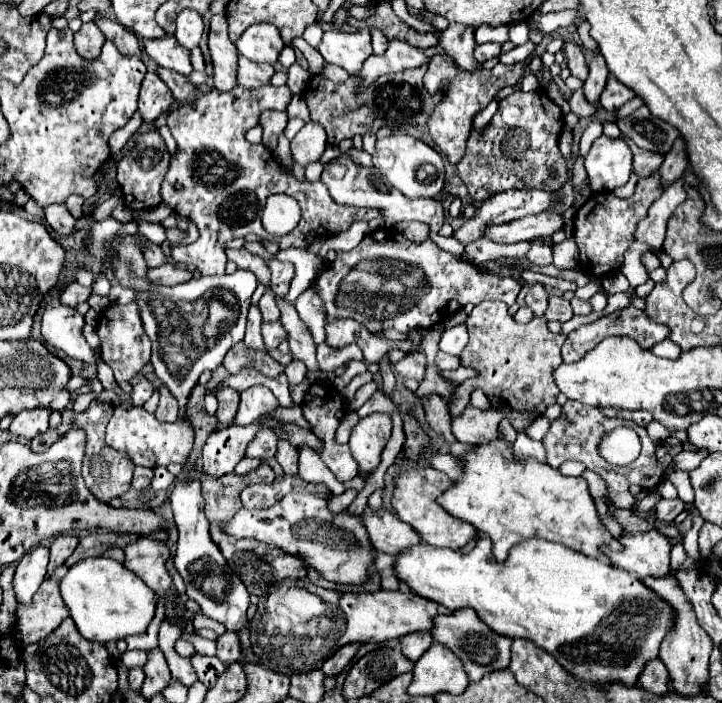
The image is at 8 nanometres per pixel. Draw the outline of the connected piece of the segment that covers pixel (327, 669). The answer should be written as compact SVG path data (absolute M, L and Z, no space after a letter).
M359 644L341 646L341 650L337 650L331 658L325 660L325 664L323 664L321 670L323 670L327 676L339 676L339 672L353 660L353 656L357 654L357 650L359 650Z

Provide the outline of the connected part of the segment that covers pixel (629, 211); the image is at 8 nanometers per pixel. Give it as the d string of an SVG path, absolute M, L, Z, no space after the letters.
M653 172L647 178L641 178L637 182L637 190L631 198L621 200L609 192L593 194L575 216L575 232L573 238L579 246L579 266L583 272L591 276L605 276L607 272L615 272L623 264L625 248L629 248L635 242L635 230L637 224L645 218L649 206L663 194L661 176L659 172Z

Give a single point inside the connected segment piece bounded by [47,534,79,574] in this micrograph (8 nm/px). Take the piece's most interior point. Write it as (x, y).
(62, 547)

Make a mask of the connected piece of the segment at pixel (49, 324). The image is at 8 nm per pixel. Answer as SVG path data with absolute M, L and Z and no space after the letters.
M53 294L47 302L41 334L49 346L63 350L68 356L86 363L98 363L94 349L83 338L83 316L75 308L63 306L59 294Z

